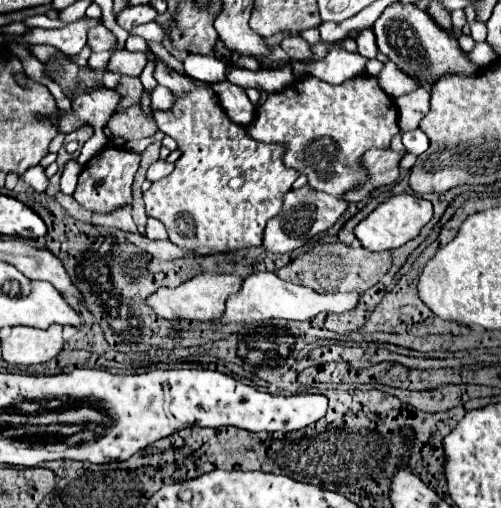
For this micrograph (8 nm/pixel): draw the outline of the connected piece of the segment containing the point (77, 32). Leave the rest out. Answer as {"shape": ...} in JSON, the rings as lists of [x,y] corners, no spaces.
{"shape":[[[84,17],[62,29],[38,29],[36,27],[22,37],[28,43],[46,43],[46,45],[56,47],[66,57],[76,57],[82,51],[82,47],[86,45],[86,31],[92,25],[94,23],[88,17]]]}

